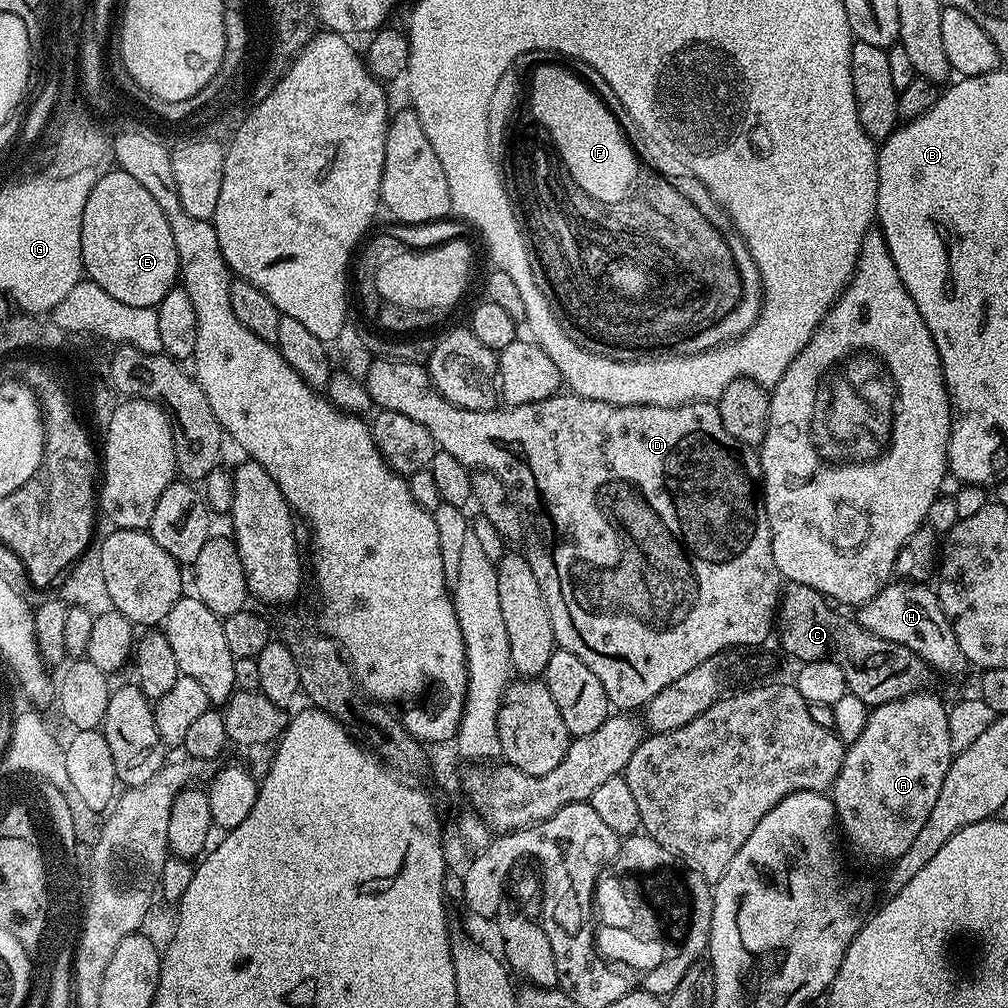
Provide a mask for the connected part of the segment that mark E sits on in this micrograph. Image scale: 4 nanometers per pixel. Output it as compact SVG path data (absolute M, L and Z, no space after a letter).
M109 170L98 177L97 184L90 190L90 198L86 198L86 210L82 210L80 257L87 279L102 286L110 298L126 302L126 306L156 308L162 298L166 298L166 294L170 294L170 290L178 284L180 259L174 246L170 222L166 222L162 206L154 202L154 194L150 194L150 190L146 190L138 178L119 170Z

